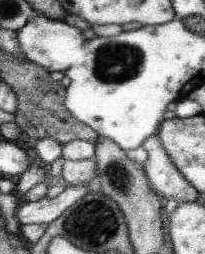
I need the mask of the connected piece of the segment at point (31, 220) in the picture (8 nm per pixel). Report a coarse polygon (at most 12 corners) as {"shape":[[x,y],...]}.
{"shape":[[89,184],[66,187],[56,198],[22,204],[16,221],[54,222],[90,194]]}

